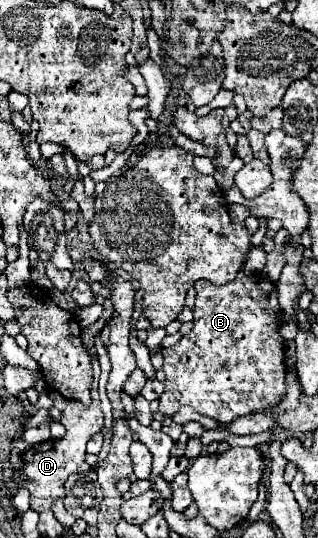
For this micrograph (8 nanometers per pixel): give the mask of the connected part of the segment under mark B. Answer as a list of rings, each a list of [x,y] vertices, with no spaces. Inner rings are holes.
[[[243,271],[237,273],[237,277],[231,281],[231,283],[225,283],[225,285],[211,285],[209,281],[197,281],[195,283],[195,289],[197,289],[197,297],[195,297],[195,319],[193,319],[193,329],[183,335],[183,339],[179,343],[175,343],[173,347],[167,347],[163,349],[163,357],[165,357],[165,363],[163,363],[163,371],[167,375],[167,381],[165,381],[165,391],[163,395],[159,397],[159,413],[163,413],[163,417],[173,417],[179,407],[183,405],[189,405],[193,407],[195,411],[199,411],[201,415],[207,415],[219,423],[231,423],[233,419],[241,417],[241,415],[249,415],[249,413],[259,413],[259,411],[269,411],[273,409],[277,403],[283,401],[287,389],[285,389],[285,363],[283,363],[283,337],[279,335],[279,327],[283,325],[283,311],[277,303],[277,289],[275,285],[265,279],[263,275],[255,273],[255,275],[245,275]]]

